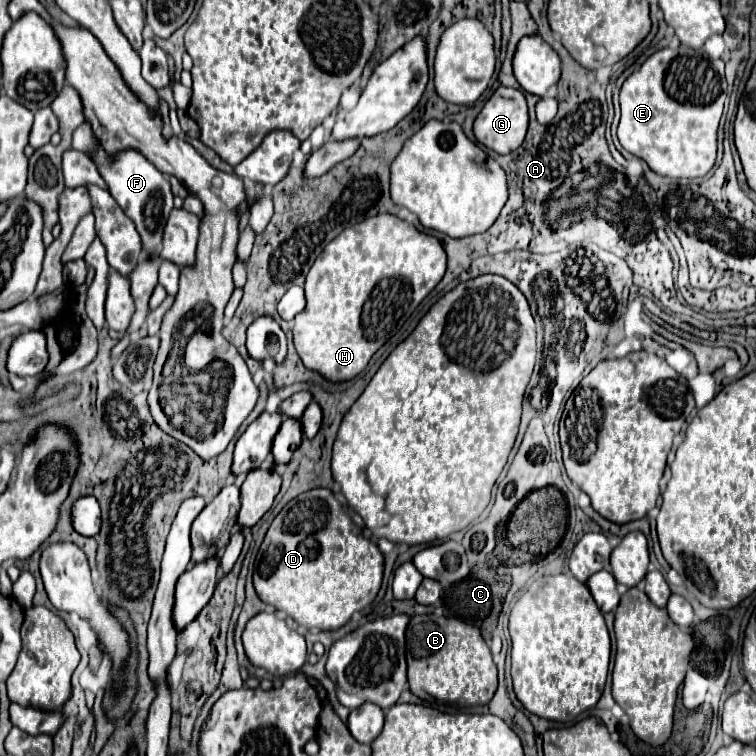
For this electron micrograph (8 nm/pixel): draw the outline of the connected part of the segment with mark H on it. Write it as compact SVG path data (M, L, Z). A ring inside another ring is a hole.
M377 214L363 220L355 228L343 230L313 262L307 282L307 306L295 316L293 342L303 364L321 372L325 378L339 382L355 378L371 360L371 356L405 324L421 300L441 282L445 274L445 250L435 236L419 232L413 224L393 216Z

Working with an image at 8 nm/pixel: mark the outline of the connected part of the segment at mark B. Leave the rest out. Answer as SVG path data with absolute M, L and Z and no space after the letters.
M411 616L407 626L407 678L411 692L421 700L443 700L465 706L487 704L497 688L497 668L479 628L457 618Z

